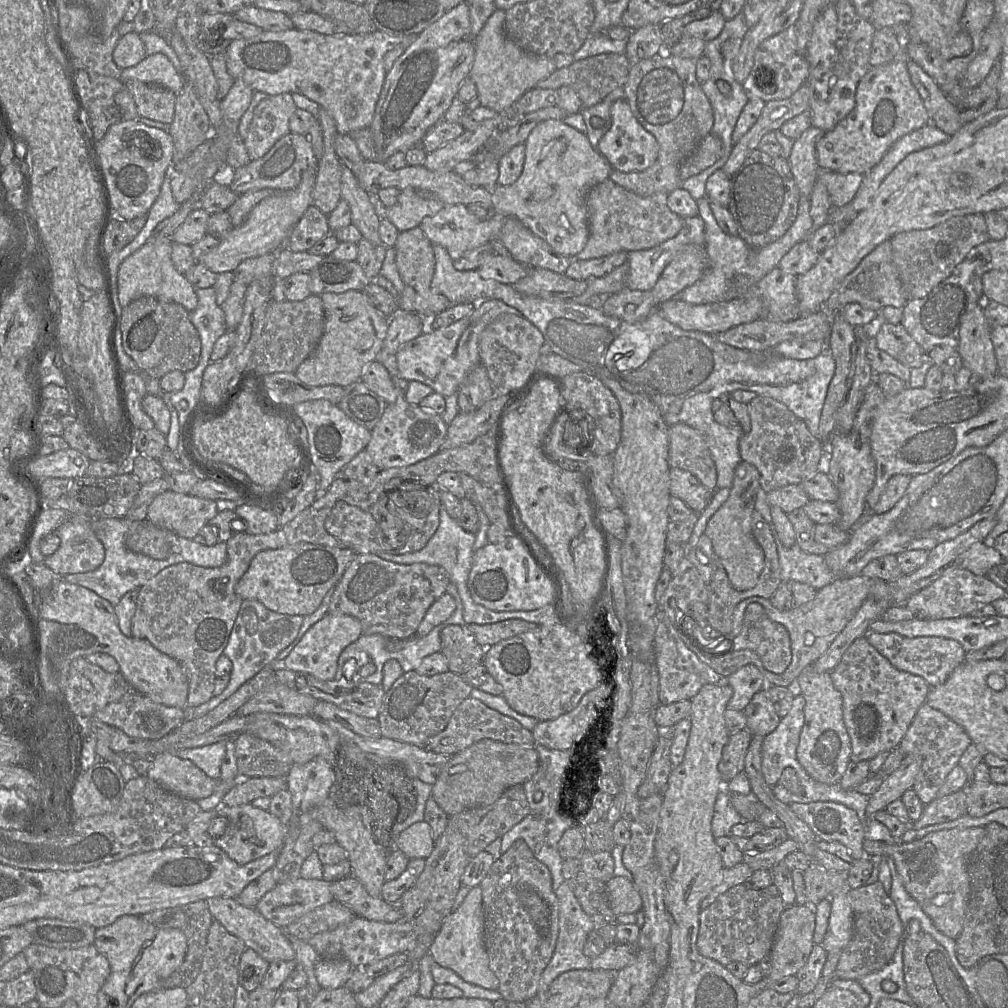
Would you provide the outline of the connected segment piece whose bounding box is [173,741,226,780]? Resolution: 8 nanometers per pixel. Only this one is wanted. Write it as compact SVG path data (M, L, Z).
M221 741L206 746L177 750L173 754L181 759L190 760L207 776L217 780L220 779L220 768L225 751L226 741Z

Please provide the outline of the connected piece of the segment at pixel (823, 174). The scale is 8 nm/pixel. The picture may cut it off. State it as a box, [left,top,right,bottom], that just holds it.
[817,170,864,207]

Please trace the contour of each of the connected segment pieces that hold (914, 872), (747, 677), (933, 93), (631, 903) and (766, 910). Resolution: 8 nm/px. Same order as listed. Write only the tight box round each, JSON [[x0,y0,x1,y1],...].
[[863,827,984,940],[724,664,766,711],[907,60,962,135],[606,876,643,916],[698,883,785,966]]

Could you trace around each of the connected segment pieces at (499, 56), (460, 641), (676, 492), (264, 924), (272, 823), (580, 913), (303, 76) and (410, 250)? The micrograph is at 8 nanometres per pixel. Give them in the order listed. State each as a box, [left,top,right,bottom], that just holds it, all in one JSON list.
[[469,10,557,114],[440,624,485,675],[669,467,714,513],[206,897,296,963],[209,804,291,865],[539,881,596,993],[225,28,413,135],[393,226,453,320]]

